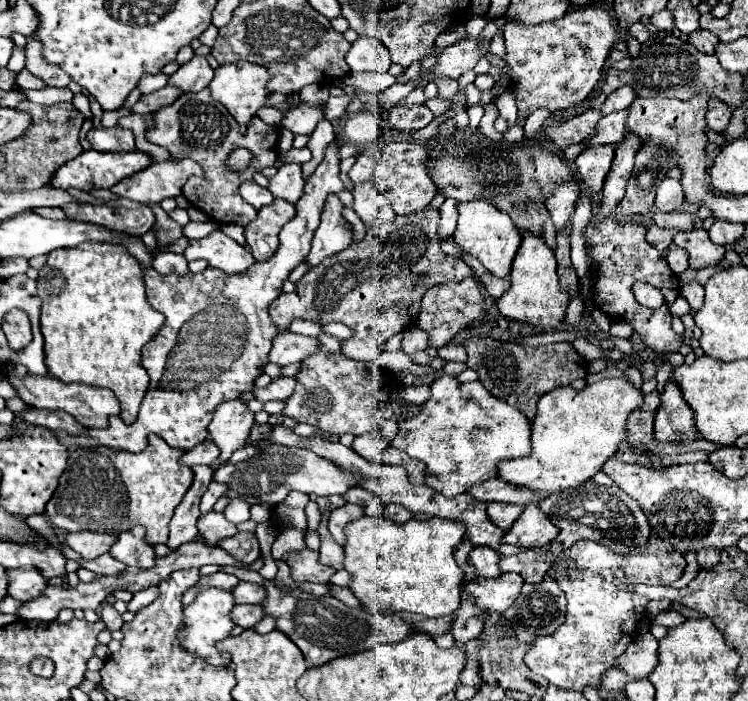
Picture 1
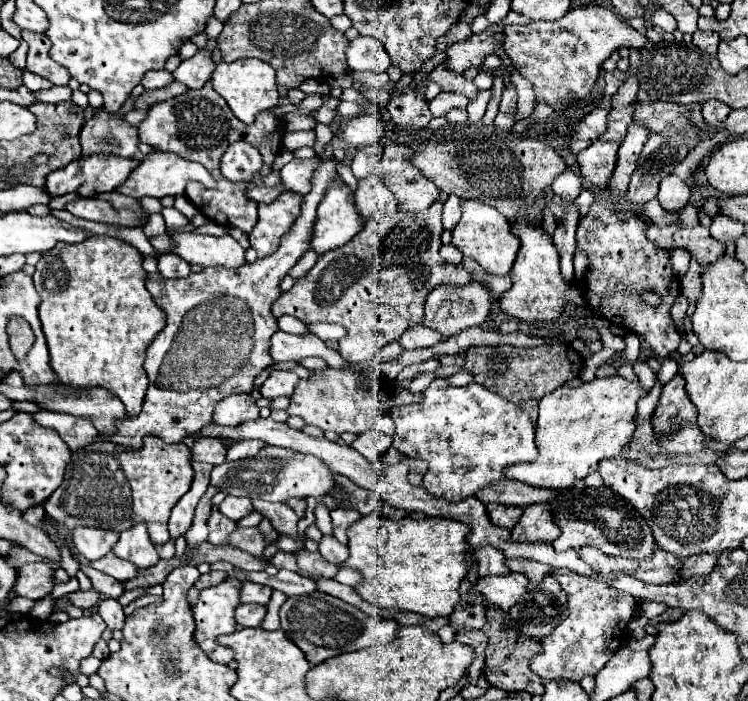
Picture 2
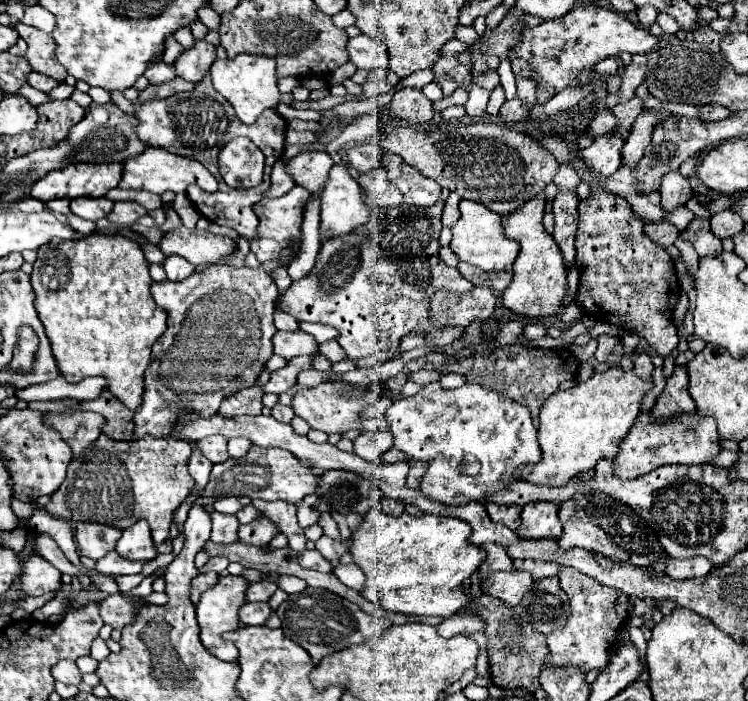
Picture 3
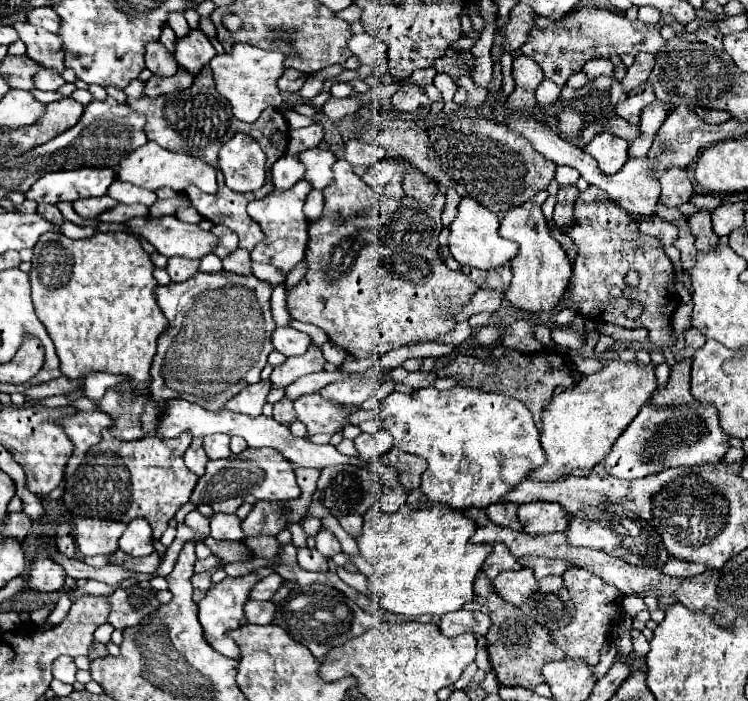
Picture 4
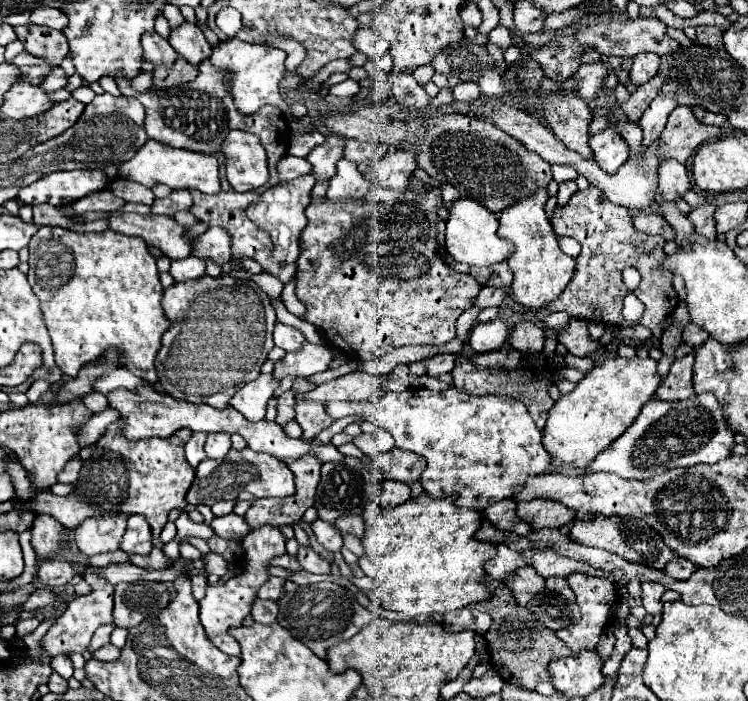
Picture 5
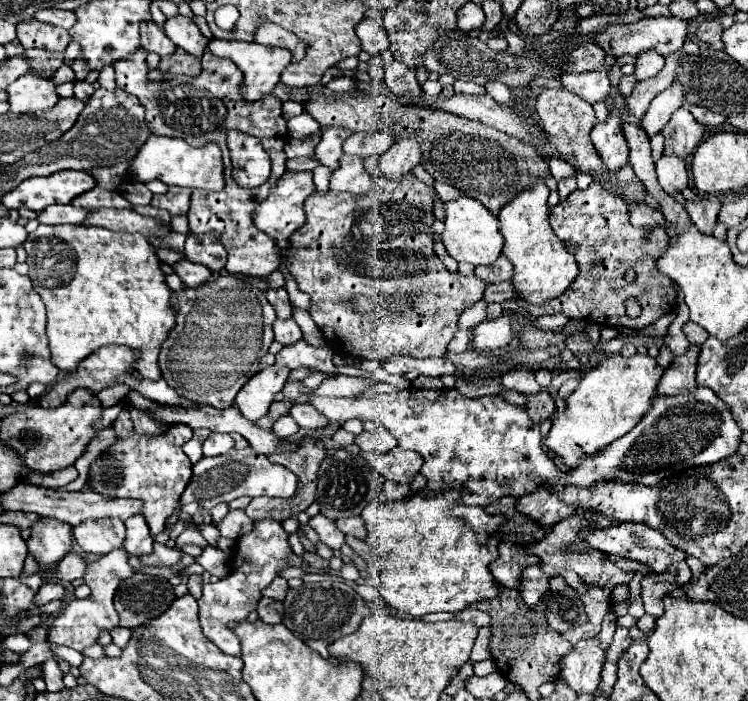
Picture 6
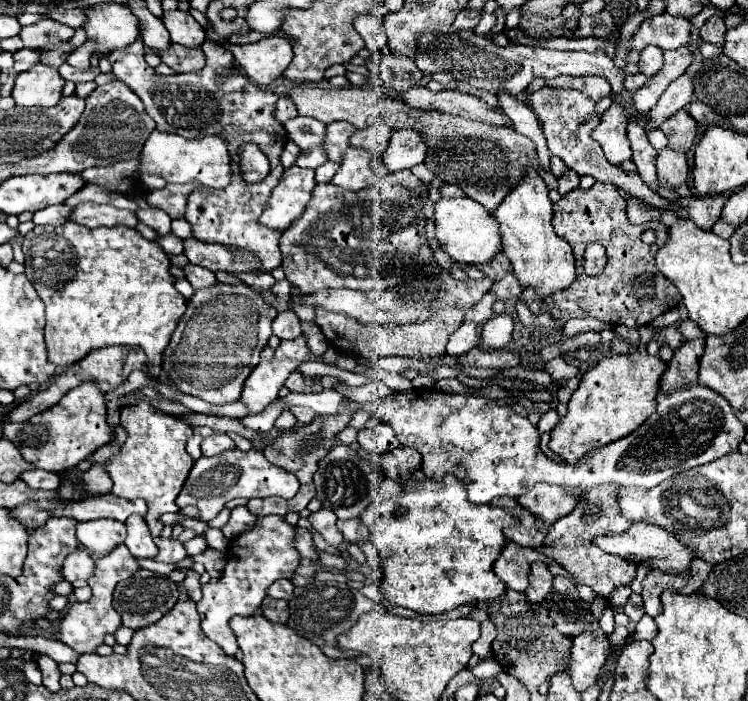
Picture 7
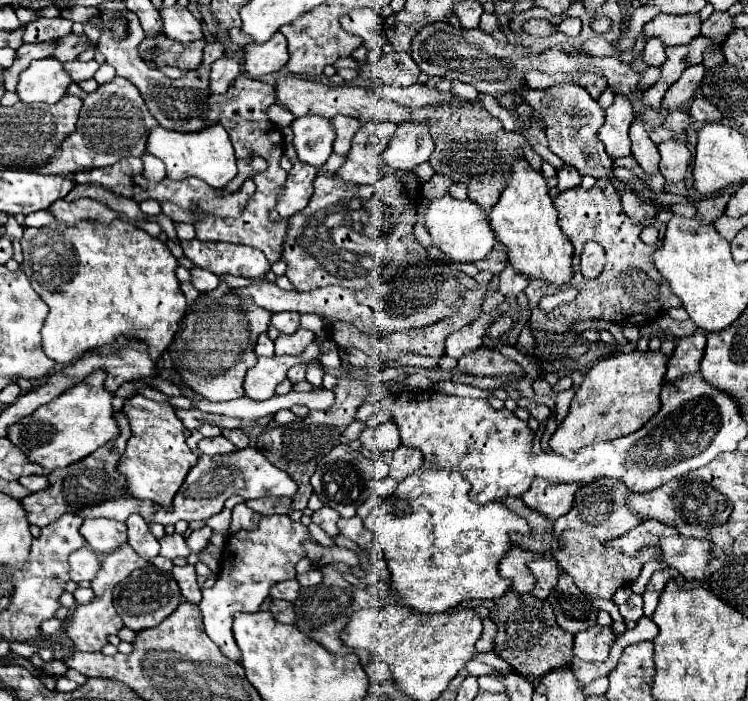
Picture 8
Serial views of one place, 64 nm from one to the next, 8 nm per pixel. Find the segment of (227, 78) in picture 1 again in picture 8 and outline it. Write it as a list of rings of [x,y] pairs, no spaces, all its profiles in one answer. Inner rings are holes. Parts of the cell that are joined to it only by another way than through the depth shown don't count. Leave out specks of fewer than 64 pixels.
[[[276,32],[264,44],[250,44],[244,50],[244,70],[250,78],[260,78],[270,72],[278,72],[288,62],[286,38]]]

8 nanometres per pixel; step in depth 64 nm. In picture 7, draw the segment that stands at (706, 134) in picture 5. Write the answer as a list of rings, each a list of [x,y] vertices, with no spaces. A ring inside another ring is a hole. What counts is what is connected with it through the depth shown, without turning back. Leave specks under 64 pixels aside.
[[[682,108],[674,116],[670,116],[660,130],[668,136],[670,148],[686,152],[696,138],[696,120]]]

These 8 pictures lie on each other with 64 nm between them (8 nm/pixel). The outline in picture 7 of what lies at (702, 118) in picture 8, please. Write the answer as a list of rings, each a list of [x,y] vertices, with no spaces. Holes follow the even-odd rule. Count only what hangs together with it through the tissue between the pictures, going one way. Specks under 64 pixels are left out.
[[[690,102],[688,112],[698,124],[704,124],[704,126],[712,126],[720,122],[720,114],[716,114],[708,104],[702,104],[702,102]]]

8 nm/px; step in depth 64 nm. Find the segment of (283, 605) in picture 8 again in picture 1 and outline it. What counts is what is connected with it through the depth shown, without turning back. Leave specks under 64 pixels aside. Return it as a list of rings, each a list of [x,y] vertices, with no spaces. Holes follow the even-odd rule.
[[[256,604],[234,606],[234,610],[232,610],[232,622],[238,624],[238,626],[242,626],[244,630],[246,628],[254,628],[262,618],[264,618],[262,606],[256,606]]]

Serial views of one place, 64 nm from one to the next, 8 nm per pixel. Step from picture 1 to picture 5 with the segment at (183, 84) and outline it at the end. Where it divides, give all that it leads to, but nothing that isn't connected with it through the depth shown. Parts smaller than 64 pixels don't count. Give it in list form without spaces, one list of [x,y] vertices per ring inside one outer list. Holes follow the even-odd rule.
[[[182,22],[180,26],[172,28],[170,32],[172,48],[192,64],[200,64],[204,58],[210,56],[210,44],[206,42],[204,34],[196,24]]]

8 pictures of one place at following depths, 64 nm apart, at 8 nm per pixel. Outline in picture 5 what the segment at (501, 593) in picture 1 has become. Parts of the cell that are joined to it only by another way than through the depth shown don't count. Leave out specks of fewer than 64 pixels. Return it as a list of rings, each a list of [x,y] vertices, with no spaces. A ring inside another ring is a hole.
[[[524,566],[518,568],[518,572],[514,572],[510,580],[506,580],[506,584],[514,592],[516,602],[520,606],[528,606],[542,592],[544,578],[538,576],[538,572],[534,572],[532,566]]]

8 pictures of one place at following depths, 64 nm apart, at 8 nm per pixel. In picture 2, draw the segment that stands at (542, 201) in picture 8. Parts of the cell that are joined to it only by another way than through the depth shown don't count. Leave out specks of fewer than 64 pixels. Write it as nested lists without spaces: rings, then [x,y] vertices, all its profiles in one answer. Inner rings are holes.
[[[534,204],[534,208],[530,208],[530,216],[526,220],[518,220],[512,224],[512,232],[516,232],[514,236],[520,240],[520,250],[518,250],[518,258],[512,266],[512,288],[506,290],[500,298],[500,308],[518,318],[518,320],[528,320],[528,322],[546,322],[546,320],[556,320],[566,302],[584,302],[580,292],[576,288],[572,288],[560,274],[560,256],[558,250],[554,248],[554,242],[550,238],[550,234],[546,234],[542,230],[542,222],[540,222],[540,212],[542,208],[538,204]]]

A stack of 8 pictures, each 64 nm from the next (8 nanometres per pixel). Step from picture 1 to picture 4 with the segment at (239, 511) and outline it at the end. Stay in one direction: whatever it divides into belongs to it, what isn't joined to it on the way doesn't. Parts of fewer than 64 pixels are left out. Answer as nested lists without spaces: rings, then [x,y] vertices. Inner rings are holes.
[[[228,498],[228,500],[222,500],[222,502],[214,502],[212,510],[222,512],[222,514],[234,514],[240,504],[242,504],[242,498]]]

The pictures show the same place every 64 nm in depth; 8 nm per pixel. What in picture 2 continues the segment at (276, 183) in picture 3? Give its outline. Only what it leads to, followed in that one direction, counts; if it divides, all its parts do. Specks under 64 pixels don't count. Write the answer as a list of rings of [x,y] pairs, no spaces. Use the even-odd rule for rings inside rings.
[[[276,184],[274,188],[268,188],[268,186],[252,186],[248,188],[248,198],[254,200],[254,202],[272,202],[276,200],[278,196],[282,194],[282,184]]]

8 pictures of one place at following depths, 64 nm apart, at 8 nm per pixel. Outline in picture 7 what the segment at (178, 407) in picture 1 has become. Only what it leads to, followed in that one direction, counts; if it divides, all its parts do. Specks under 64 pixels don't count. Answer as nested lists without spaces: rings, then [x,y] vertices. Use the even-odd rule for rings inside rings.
[[[216,282],[212,288],[198,290],[190,300],[186,300],[186,304],[186,312],[162,354],[164,372],[180,392],[198,396],[210,404],[238,400],[244,380],[260,360],[258,352],[268,345],[276,308],[266,304],[258,292],[246,284],[230,286],[222,282]],[[254,348],[258,352],[254,352]],[[226,367],[238,370],[233,376]]]

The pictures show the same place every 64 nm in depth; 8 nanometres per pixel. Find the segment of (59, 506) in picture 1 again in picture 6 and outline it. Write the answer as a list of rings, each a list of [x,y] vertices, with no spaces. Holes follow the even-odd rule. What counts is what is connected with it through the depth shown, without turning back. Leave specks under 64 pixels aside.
[[[124,408],[116,422],[114,422],[118,442],[110,446],[106,452],[106,466],[102,466],[102,456],[90,466],[90,482],[92,490],[100,492],[104,496],[112,498],[138,498],[144,502],[144,518],[150,526],[152,536],[160,534],[166,526],[166,520],[172,516],[172,512],[180,506],[180,494],[184,492],[190,476],[192,476],[192,464],[188,456],[182,452],[182,446],[190,440],[192,430],[178,424],[170,424],[166,432],[160,432],[158,436],[138,436],[134,432],[130,412]],[[112,462],[112,464],[110,464]],[[102,474],[106,474],[108,484],[104,484]]]

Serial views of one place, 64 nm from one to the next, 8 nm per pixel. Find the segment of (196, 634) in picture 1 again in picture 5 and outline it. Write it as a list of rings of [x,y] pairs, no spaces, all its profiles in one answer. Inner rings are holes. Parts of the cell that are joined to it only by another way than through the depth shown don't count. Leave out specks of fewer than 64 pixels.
[[[266,524],[266,528],[254,528],[250,530],[244,538],[242,538],[242,564],[240,564],[240,572],[234,574],[228,580],[220,580],[216,586],[208,586],[206,588],[206,596],[198,602],[200,604],[200,622],[206,630],[206,636],[210,638],[210,642],[220,648],[224,654],[230,656],[240,656],[240,644],[238,640],[234,640],[234,636],[228,634],[230,626],[240,626],[244,622],[244,618],[250,614],[250,608],[256,600],[256,592],[262,584],[266,584],[266,580],[270,578],[268,568],[272,558],[286,554],[286,538],[280,532],[280,528],[270,528]]]

